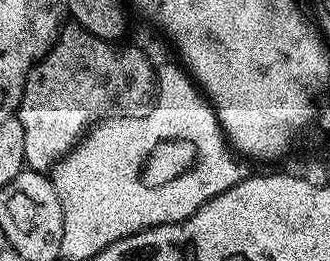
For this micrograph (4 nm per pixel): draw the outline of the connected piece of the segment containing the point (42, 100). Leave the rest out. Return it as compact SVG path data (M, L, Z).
M74 21L68 24L23 86L17 118L25 129L25 161L33 171L50 172L100 117L146 108L157 87L156 68L145 52L97 37Z

